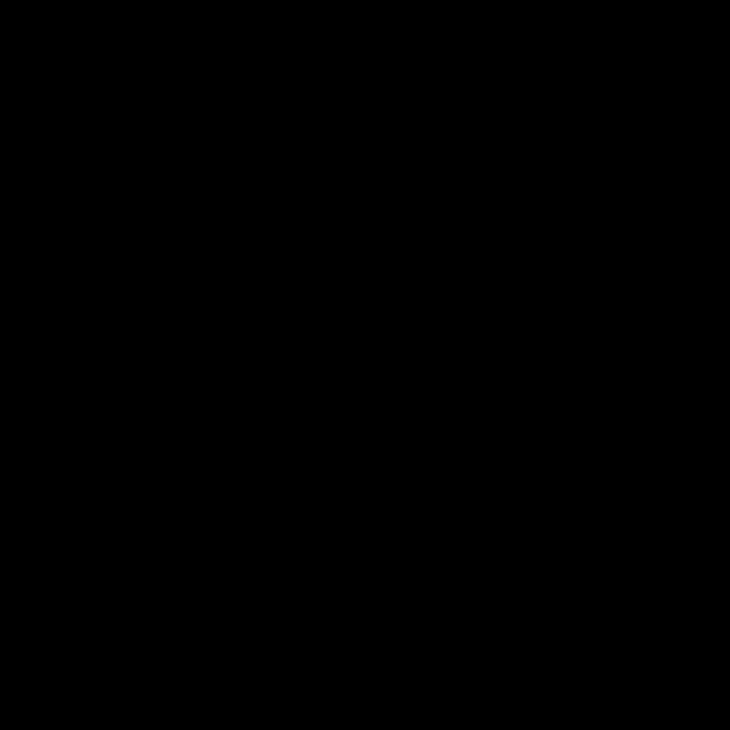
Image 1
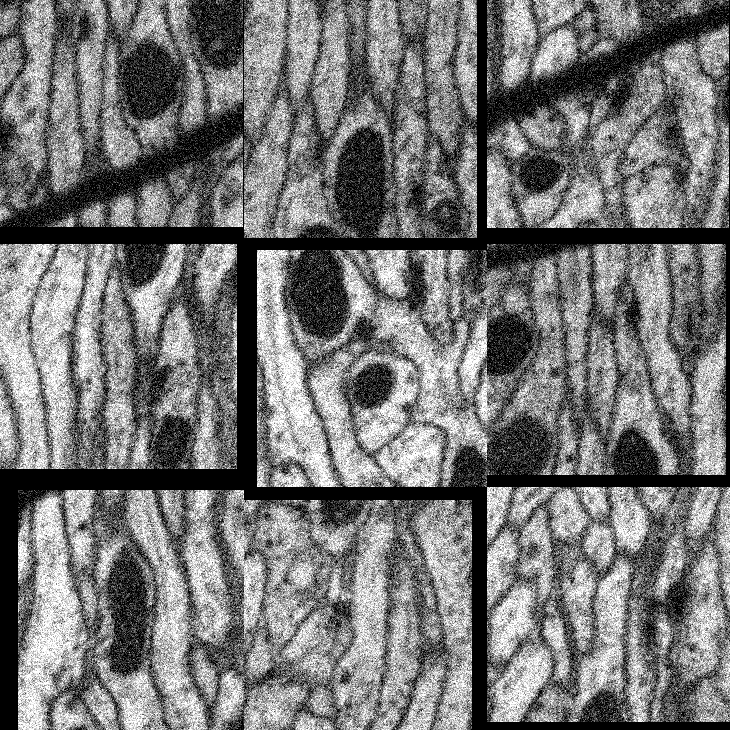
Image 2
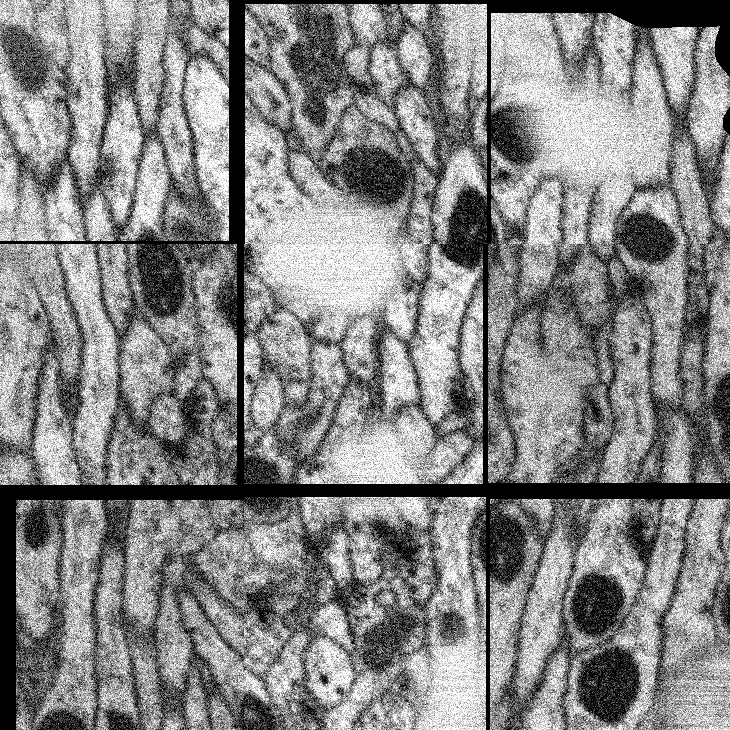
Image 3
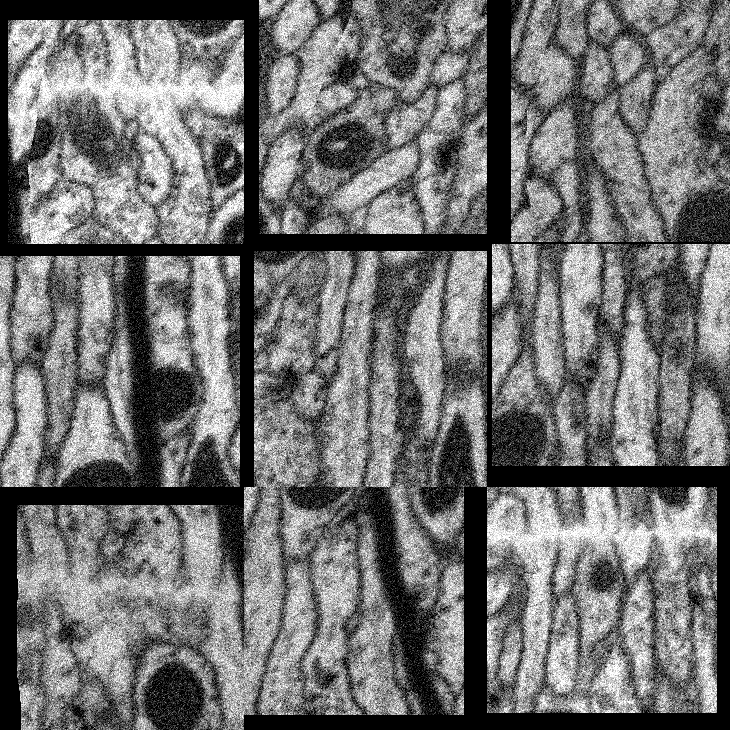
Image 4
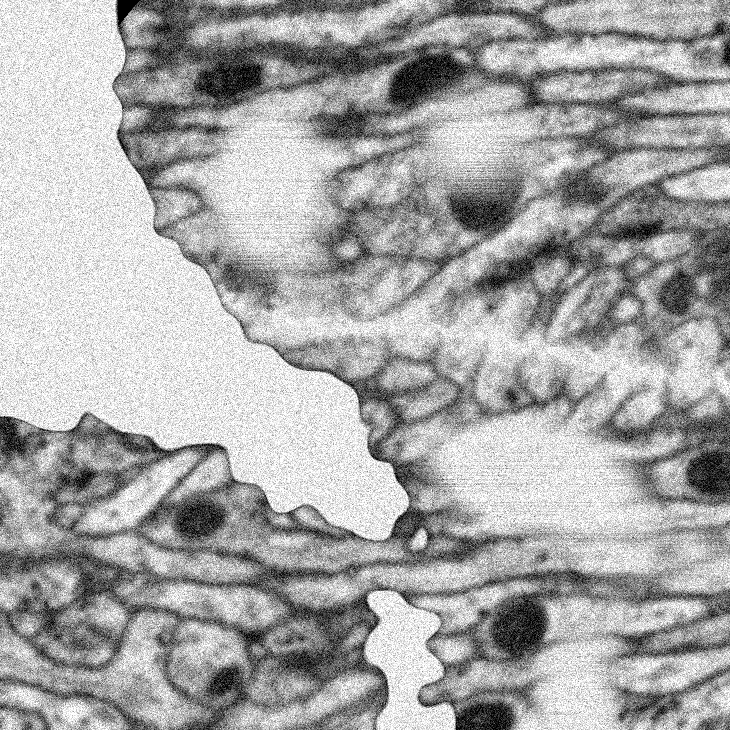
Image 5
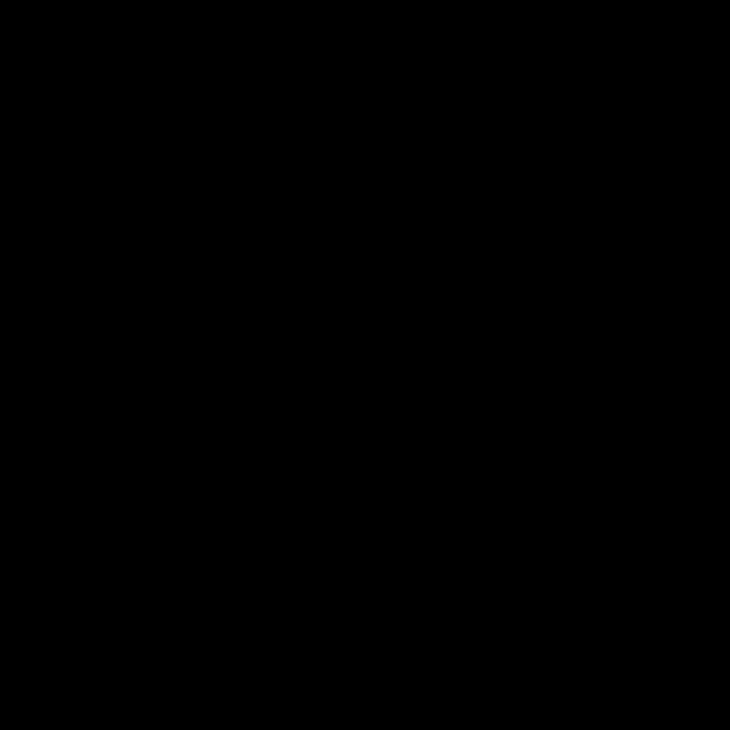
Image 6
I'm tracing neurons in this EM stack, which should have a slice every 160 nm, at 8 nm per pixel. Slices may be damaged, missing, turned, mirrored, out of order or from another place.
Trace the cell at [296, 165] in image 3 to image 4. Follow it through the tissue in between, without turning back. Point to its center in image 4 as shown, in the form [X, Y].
[396, 167]

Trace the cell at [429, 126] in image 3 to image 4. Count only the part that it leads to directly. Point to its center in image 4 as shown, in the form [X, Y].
[285, 164]

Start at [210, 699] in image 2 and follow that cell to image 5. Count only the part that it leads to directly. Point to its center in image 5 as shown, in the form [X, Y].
[230, 519]

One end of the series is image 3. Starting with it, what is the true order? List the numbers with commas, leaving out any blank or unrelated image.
3, 4, 5, 2

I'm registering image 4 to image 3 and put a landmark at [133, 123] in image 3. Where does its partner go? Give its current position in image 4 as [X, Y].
[566, 334]

